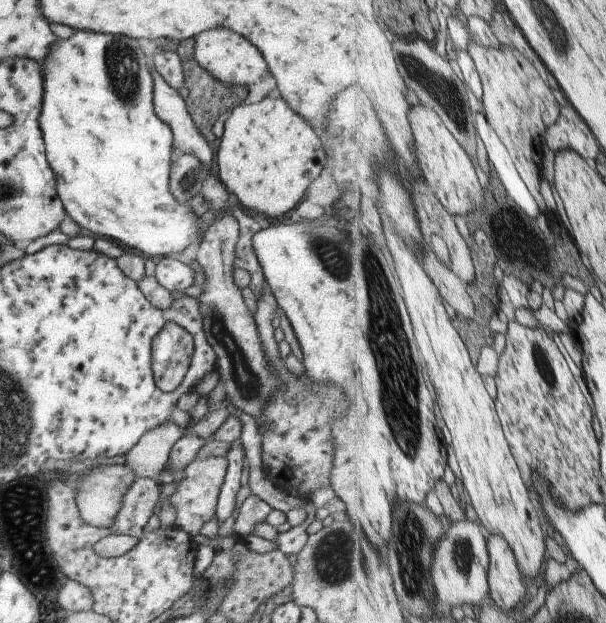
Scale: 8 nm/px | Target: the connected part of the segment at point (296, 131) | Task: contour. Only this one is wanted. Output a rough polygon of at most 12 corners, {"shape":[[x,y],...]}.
{"shape":[[283,100],[225,121],[218,178],[277,221],[327,152]]}

